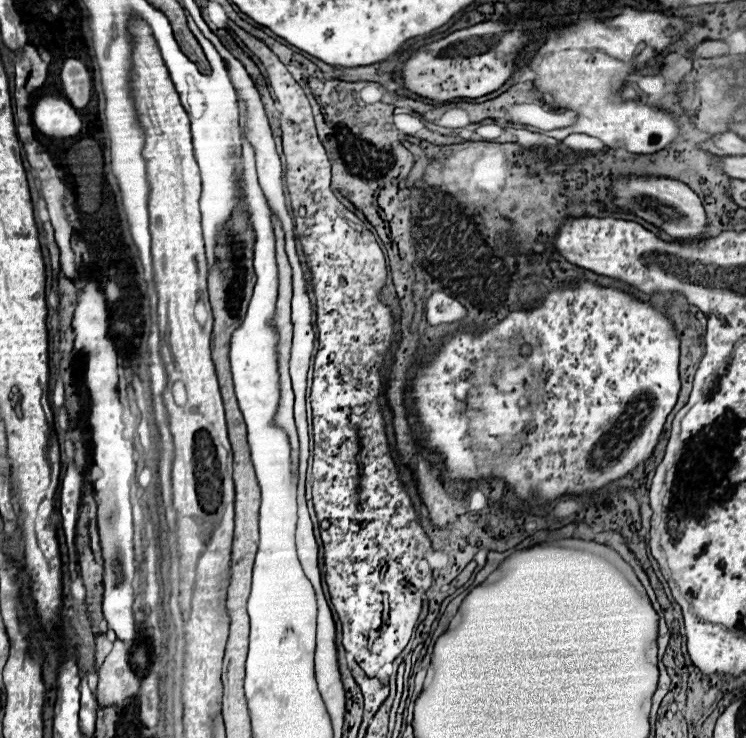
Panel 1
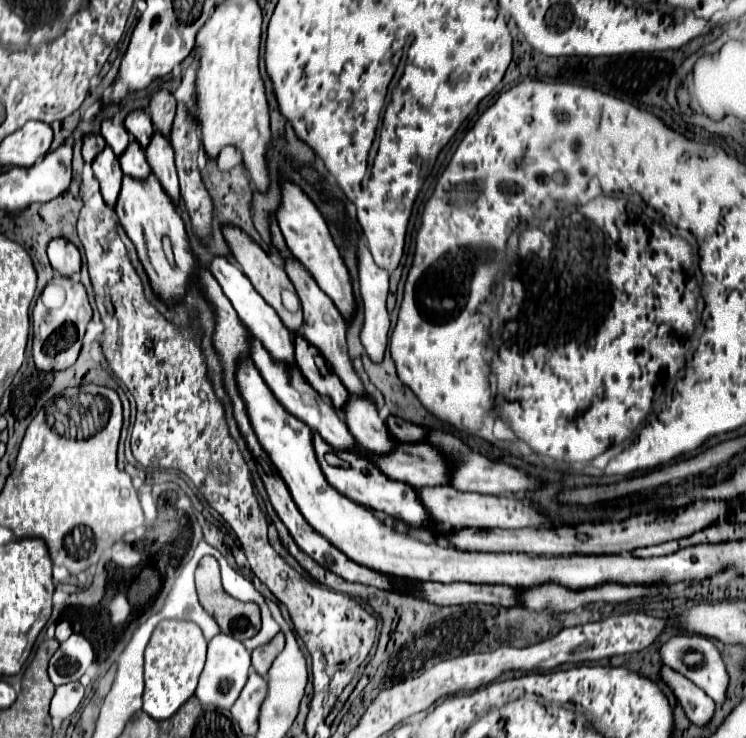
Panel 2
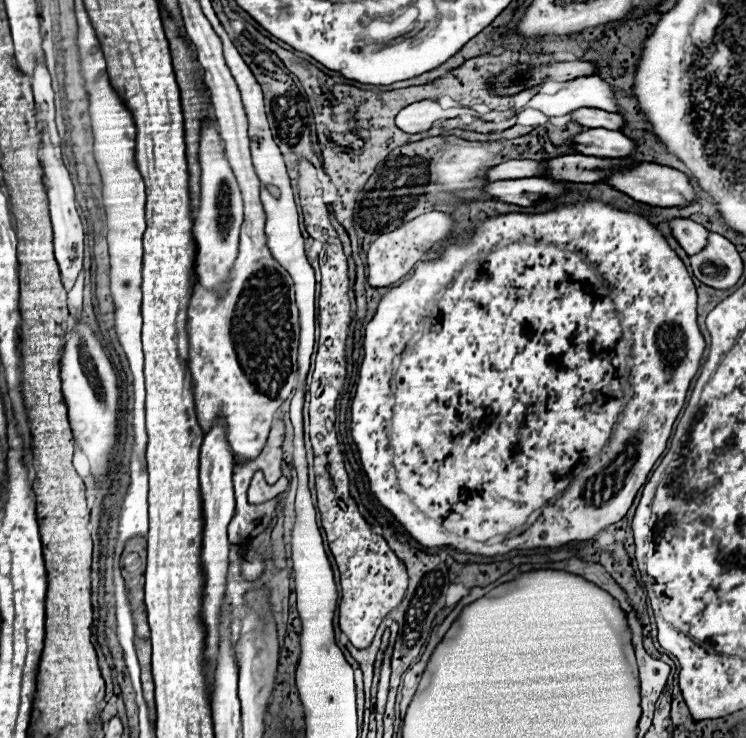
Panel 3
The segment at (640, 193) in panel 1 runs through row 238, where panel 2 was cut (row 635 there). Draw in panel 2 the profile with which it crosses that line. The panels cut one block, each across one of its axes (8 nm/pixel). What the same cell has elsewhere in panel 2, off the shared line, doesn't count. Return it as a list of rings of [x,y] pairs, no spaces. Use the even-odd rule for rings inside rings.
[[[676,634],[660,648],[660,654],[662,654],[666,666],[680,672],[690,682],[694,682],[698,688],[702,688],[718,706],[724,704],[726,690],[728,690],[728,684],[730,684],[730,676],[726,672],[726,666],[722,662],[720,652],[712,644],[712,640],[708,640],[704,636],[696,636],[696,634]]]

